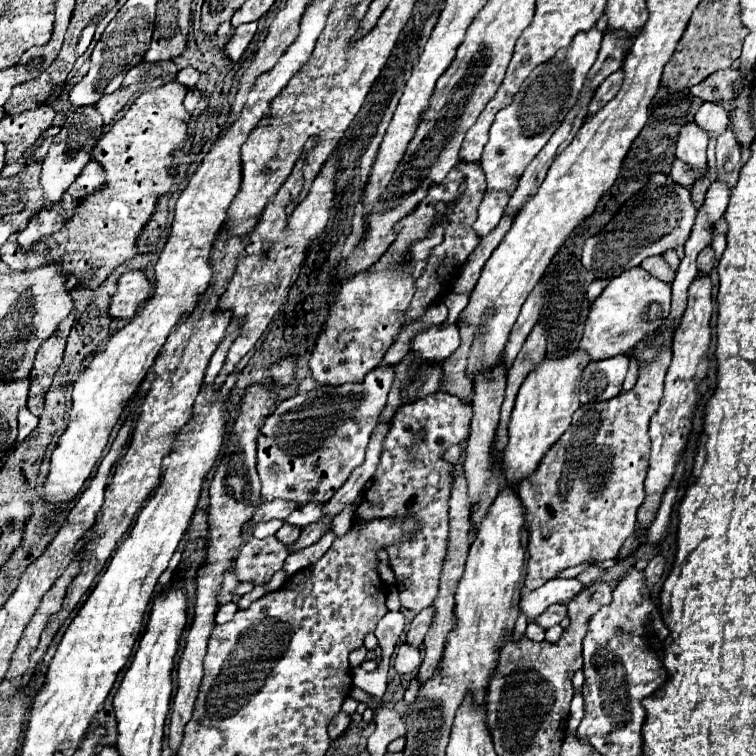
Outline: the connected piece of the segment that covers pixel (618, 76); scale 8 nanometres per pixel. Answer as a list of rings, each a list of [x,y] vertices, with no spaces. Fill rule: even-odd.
[[[618,70],[618,72],[614,72],[614,74],[610,74],[610,76],[602,82],[602,86],[596,90],[596,94],[594,94],[592,102],[590,102],[590,108],[588,108],[590,116],[596,114],[596,110],[604,108],[604,106],[606,106],[606,104],[616,96],[616,92],[620,90],[622,80],[624,80],[624,72]]]

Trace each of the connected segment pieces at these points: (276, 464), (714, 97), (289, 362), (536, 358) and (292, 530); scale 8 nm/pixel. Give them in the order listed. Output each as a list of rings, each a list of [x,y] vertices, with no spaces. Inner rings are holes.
[[[378,366],[360,384],[344,386],[318,386],[310,392],[296,394],[288,400],[282,400],[274,414],[268,416],[258,434],[258,474],[262,480],[262,498],[264,500],[292,500],[296,504],[306,502],[328,502],[344,480],[364,462],[364,452],[370,440],[370,434],[378,422],[380,412],[386,406],[390,386],[394,382],[392,366]]]
[[[736,68],[718,70],[712,76],[708,76],[704,82],[700,82],[698,86],[690,88],[690,94],[700,100],[724,104],[724,102],[732,100],[738,78],[740,78],[740,70],[736,70]]]
[[[288,356],[284,360],[280,360],[278,364],[270,366],[268,372],[272,374],[272,380],[274,384],[280,384],[280,386],[288,386],[294,382],[294,368],[296,368],[296,356]]]
[[[536,324],[528,336],[528,340],[524,342],[522,350],[518,352],[512,368],[508,370],[508,386],[506,386],[506,400],[502,404],[502,414],[500,414],[500,424],[494,436],[494,452],[502,452],[506,442],[508,442],[508,422],[510,422],[510,414],[514,408],[514,400],[516,394],[520,390],[520,384],[524,382],[524,376],[528,376],[528,372],[532,372],[532,368],[536,368],[536,364],[540,364],[546,358],[546,336],[540,324]]]
[[[286,524],[276,532],[276,538],[280,540],[280,542],[294,542],[294,540],[298,540],[298,536],[300,536],[300,527],[294,526],[291,524]]]

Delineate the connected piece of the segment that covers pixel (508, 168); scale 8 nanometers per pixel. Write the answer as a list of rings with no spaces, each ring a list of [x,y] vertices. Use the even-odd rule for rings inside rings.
[[[598,28],[580,32],[568,48],[558,50],[550,62],[534,68],[522,84],[520,92],[514,96],[512,104],[496,114],[496,120],[490,128],[490,140],[480,158],[488,186],[478,206],[478,220],[474,222],[476,232],[490,232],[496,228],[504,214],[504,204],[508,204],[508,196],[512,196],[512,188],[516,188],[516,180],[520,180],[524,168],[544,148],[552,132],[556,132],[558,124],[564,120],[572,104],[576,104],[586,74],[598,56],[602,36],[604,34]]]

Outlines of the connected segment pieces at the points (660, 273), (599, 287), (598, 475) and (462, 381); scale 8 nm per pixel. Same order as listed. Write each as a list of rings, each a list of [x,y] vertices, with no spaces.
[[[652,256],[652,258],[644,260],[640,266],[642,266],[646,272],[650,272],[652,276],[656,276],[656,278],[660,278],[662,282],[668,282],[668,284],[672,284],[672,280],[674,280],[674,276],[676,276],[676,272],[672,272],[672,268],[668,268],[668,264],[664,262],[662,256]]]
[[[600,278],[600,280],[594,280],[594,282],[588,286],[588,298],[590,298],[590,302],[594,302],[594,300],[600,296],[600,292],[608,286],[608,282],[610,282],[610,278]]]
[[[664,348],[656,360],[640,368],[636,386],[606,402],[586,404],[578,408],[572,416],[570,428],[562,438],[550,448],[550,452],[540,462],[538,470],[520,484],[518,498],[526,512],[526,530],[528,530],[528,574],[526,588],[536,590],[548,580],[554,580],[566,568],[578,566],[580,562],[602,562],[616,558],[624,540],[636,528],[636,510],[644,502],[644,476],[648,472],[650,460],[650,436],[648,424],[652,414],[658,410],[664,376],[670,366],[672,352]]]
[[[460,324],[460,338],[462,344],[460,348],[442,364],[442,382],[440,382],[440,392],[448,392],[452,396],[458,396],[466,404],[470,404],[470,394],[472,394],[472,380],[466,376],[466,358],[474,340],[474,328],[468,324]]]

